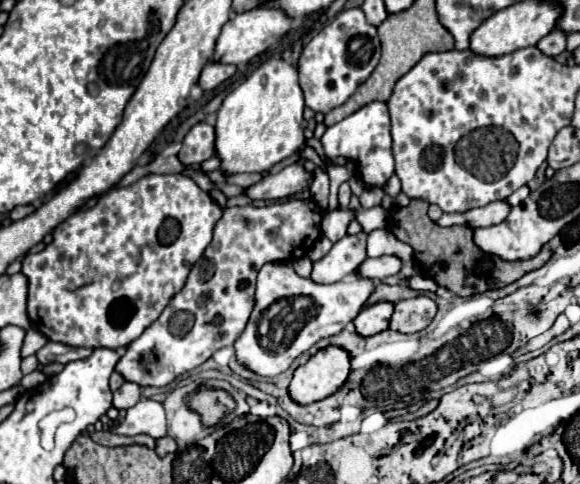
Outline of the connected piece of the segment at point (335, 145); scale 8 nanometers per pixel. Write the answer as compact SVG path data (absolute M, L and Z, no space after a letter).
M371 102L347 116L345 120L329 126L321 138L323 150L329 158L340 154L353 154L357 162L357 172L367 186L385 186L393 174L393 154L391 154L391 134L389 134L389 112L385 102Z

